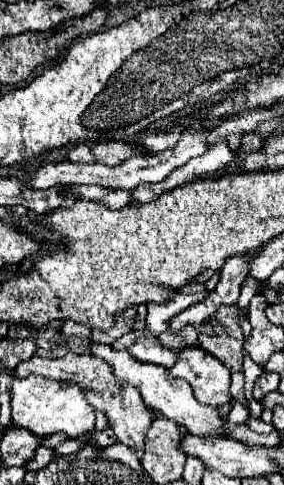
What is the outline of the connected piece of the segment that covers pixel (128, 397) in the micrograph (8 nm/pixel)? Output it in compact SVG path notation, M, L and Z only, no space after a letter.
M64 355L58 359L42 359L42 357L32 357L16 367L16 377L28 377L28 375L42 375L42 377L52 377L54 381L74 381L76 385L82 385L86 389L86 401L94 405L96 411L102 411L108 417L108 425L114 429L116 439L130 449L143 449L146 439L146 431L156 419L156 413L144 405L142 397L132 385L118 383L112 375L112 369L98 357L92 355Z

